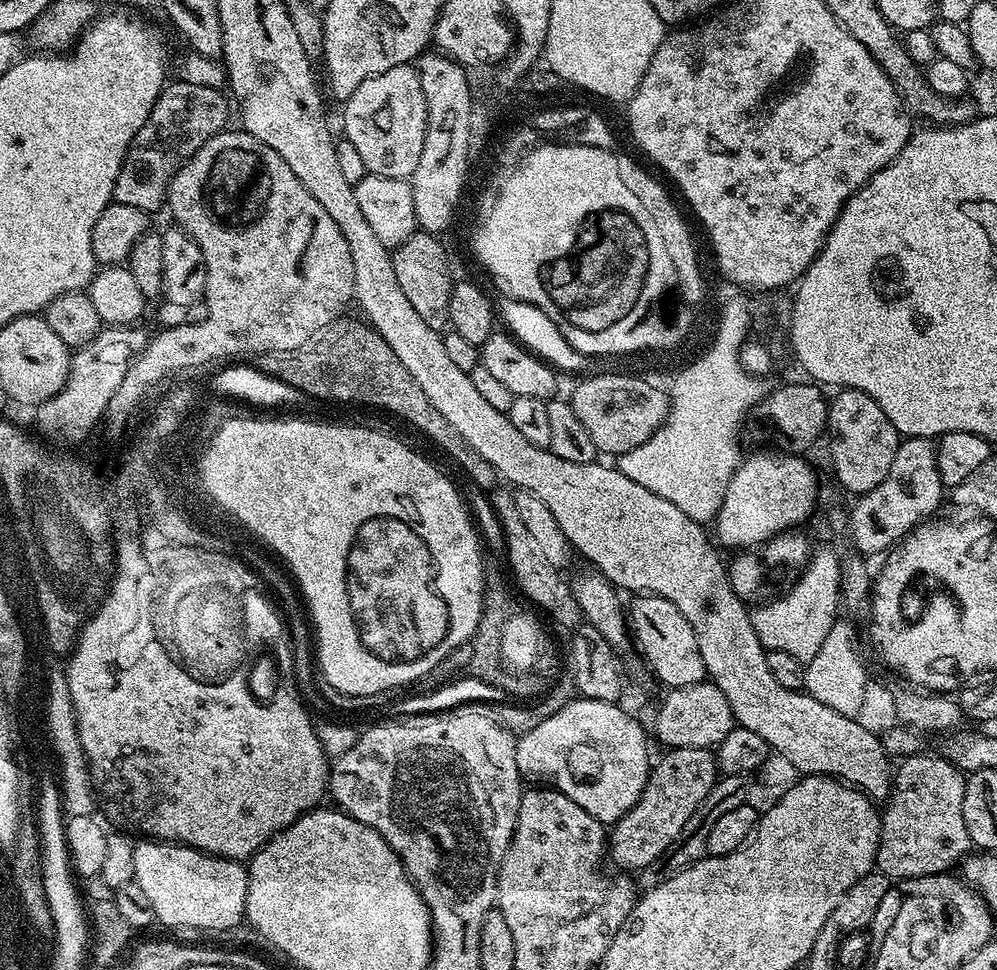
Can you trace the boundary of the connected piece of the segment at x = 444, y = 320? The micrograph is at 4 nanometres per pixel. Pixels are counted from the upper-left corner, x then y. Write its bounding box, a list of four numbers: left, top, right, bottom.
[392,230,454,330]

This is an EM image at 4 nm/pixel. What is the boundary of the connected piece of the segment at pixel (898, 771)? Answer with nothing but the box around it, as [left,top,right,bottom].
[875,754,970,882]

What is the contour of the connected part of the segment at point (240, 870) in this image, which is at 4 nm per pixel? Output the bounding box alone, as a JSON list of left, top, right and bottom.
[134,838,248,932]

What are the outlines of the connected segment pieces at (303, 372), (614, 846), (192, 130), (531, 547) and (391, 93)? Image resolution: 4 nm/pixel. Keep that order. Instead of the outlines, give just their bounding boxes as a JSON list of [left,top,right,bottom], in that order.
[[267,318,498,489],[607,748,718,870],[113,80,229,214],[490,486,582,630],[343,64,426,180]]

